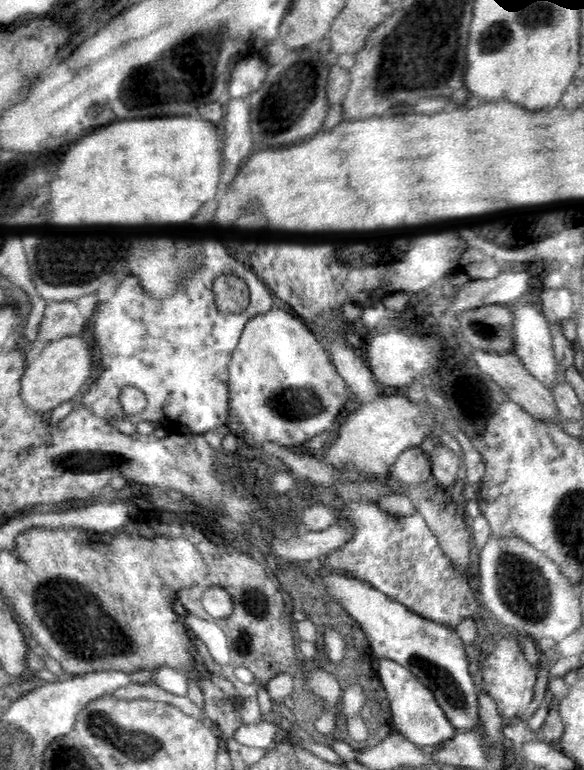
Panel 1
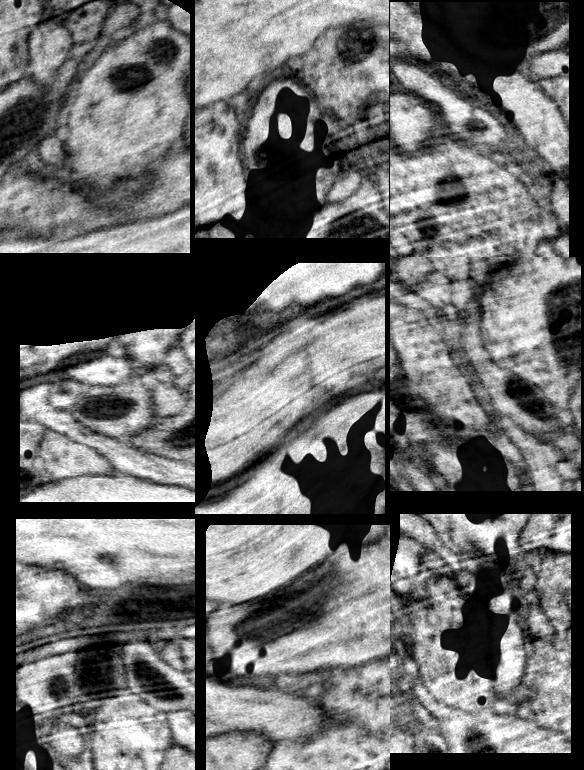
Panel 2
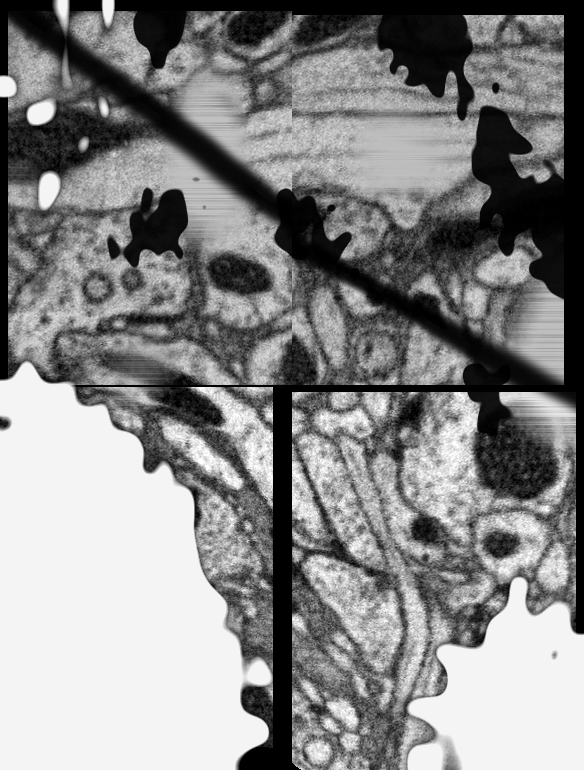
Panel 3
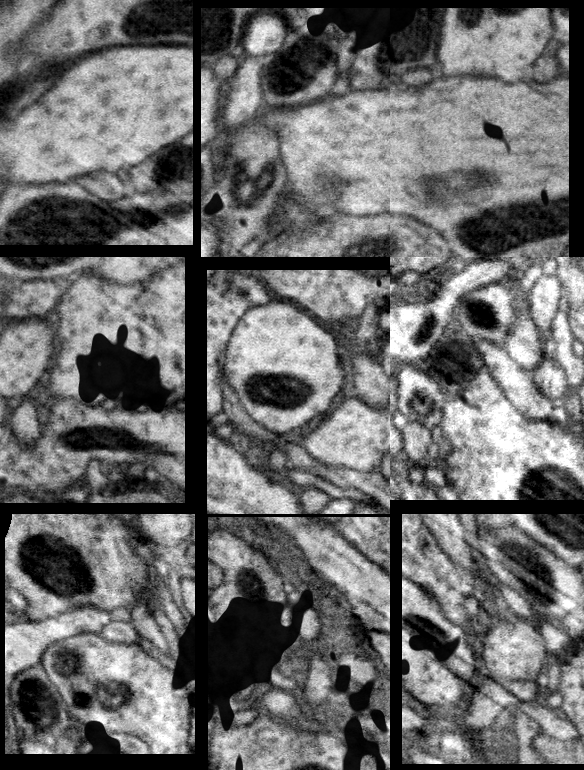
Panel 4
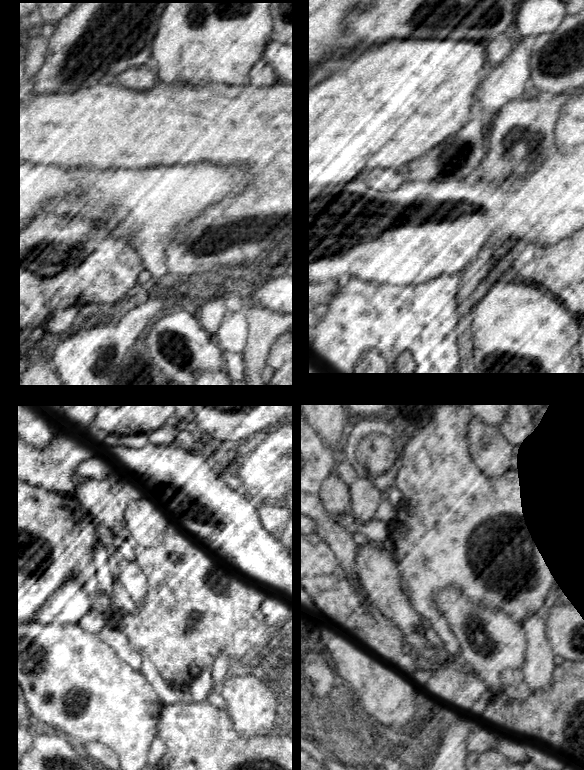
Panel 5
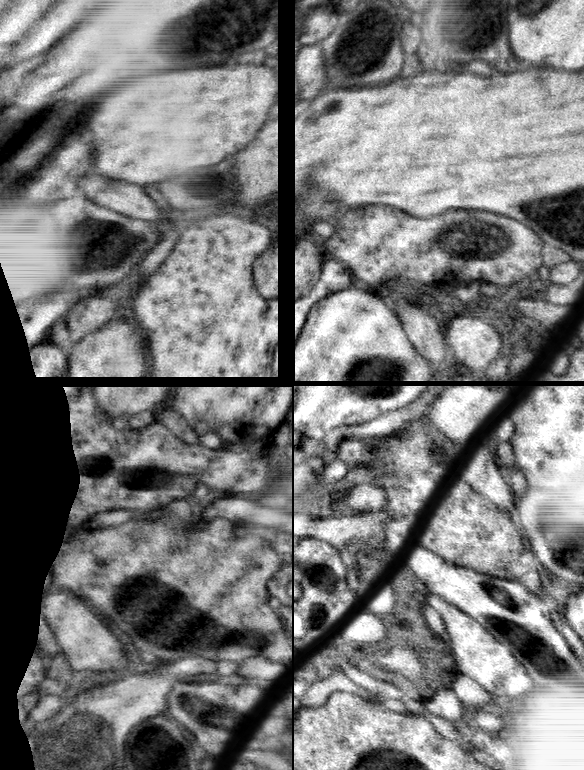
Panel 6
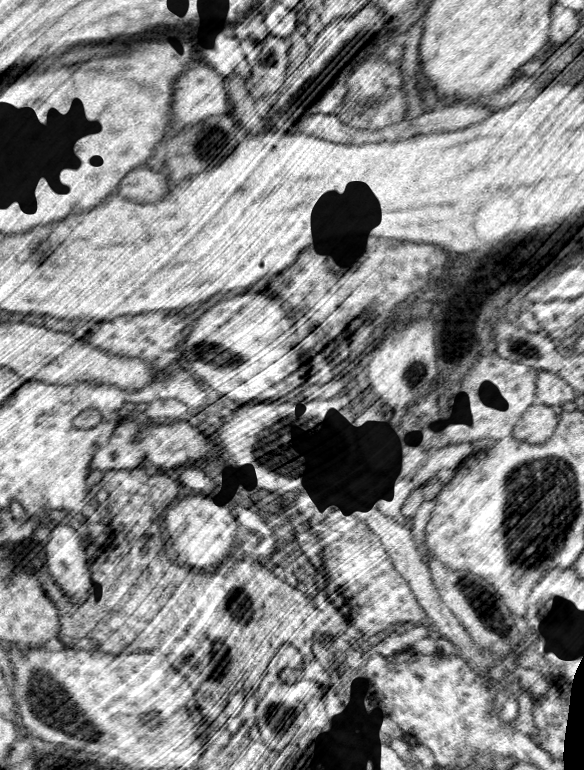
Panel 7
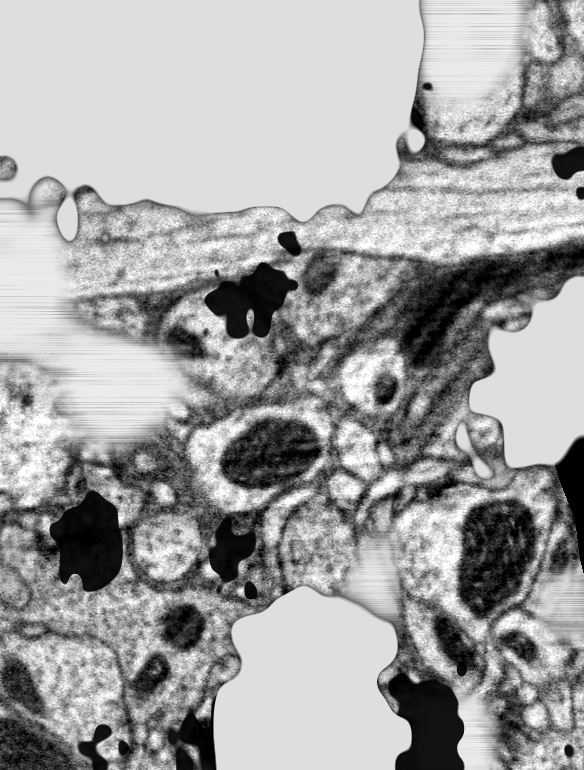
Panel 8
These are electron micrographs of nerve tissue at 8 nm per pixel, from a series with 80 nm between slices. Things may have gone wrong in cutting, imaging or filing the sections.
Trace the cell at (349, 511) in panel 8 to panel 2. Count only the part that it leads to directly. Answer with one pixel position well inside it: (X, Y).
(412, 268)

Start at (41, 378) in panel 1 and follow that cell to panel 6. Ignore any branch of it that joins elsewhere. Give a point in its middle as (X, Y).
(104, 366)

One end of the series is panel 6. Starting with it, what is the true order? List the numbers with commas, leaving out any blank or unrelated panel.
6, 1, 4, 5, 3, 2, 7, 8

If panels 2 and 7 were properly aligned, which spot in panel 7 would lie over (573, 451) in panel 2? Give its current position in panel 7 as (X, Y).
(519, 662)

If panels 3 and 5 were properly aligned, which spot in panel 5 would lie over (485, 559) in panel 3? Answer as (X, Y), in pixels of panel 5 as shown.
(475, 664)

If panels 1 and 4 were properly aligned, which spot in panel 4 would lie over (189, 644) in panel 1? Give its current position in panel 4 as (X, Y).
(167, 598)

